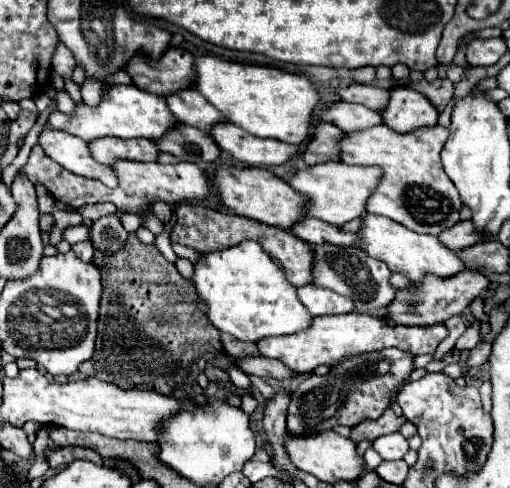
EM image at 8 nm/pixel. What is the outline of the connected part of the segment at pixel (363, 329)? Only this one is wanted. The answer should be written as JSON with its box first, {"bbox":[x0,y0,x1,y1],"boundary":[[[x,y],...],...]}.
{"bbox":[257,311,447,373],"boundary":[[[351,311],[341,315],[313,317],[311,327],[307,327],[307,331],[301,331],[299,335],[279,335],[275,339],[263,339],[263,343],[257,343],[257,349],[263,357],[279,359],[295,373],[309,373],[317,365],[331,367],[331,365],[337,365],[339,359],[347,355],[359,355],[359,353],[377,351],[383,347],[399,347],[413,355],[433,353],[445,337],[447,337],[447,327],[443,323],[431,325],[431,327],[405,327],[405,325],[393,325],[391,321],[381,317],[369,317],[369,315]]]}

